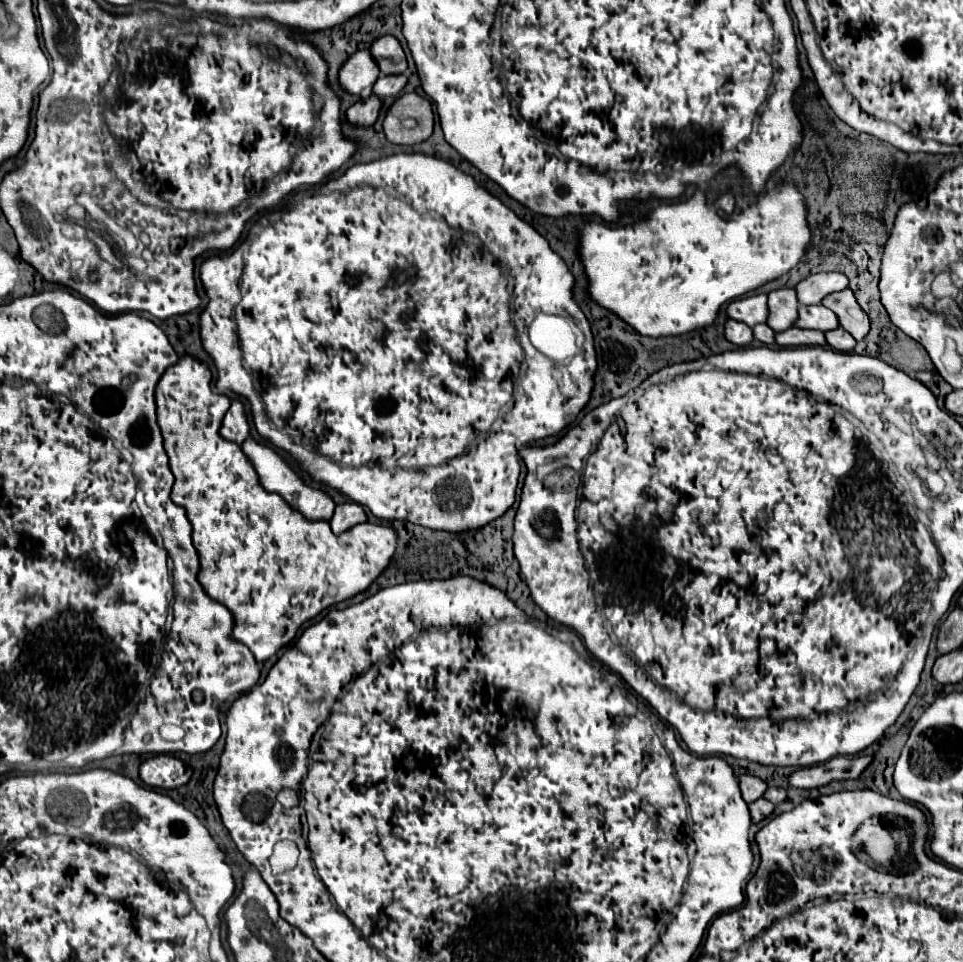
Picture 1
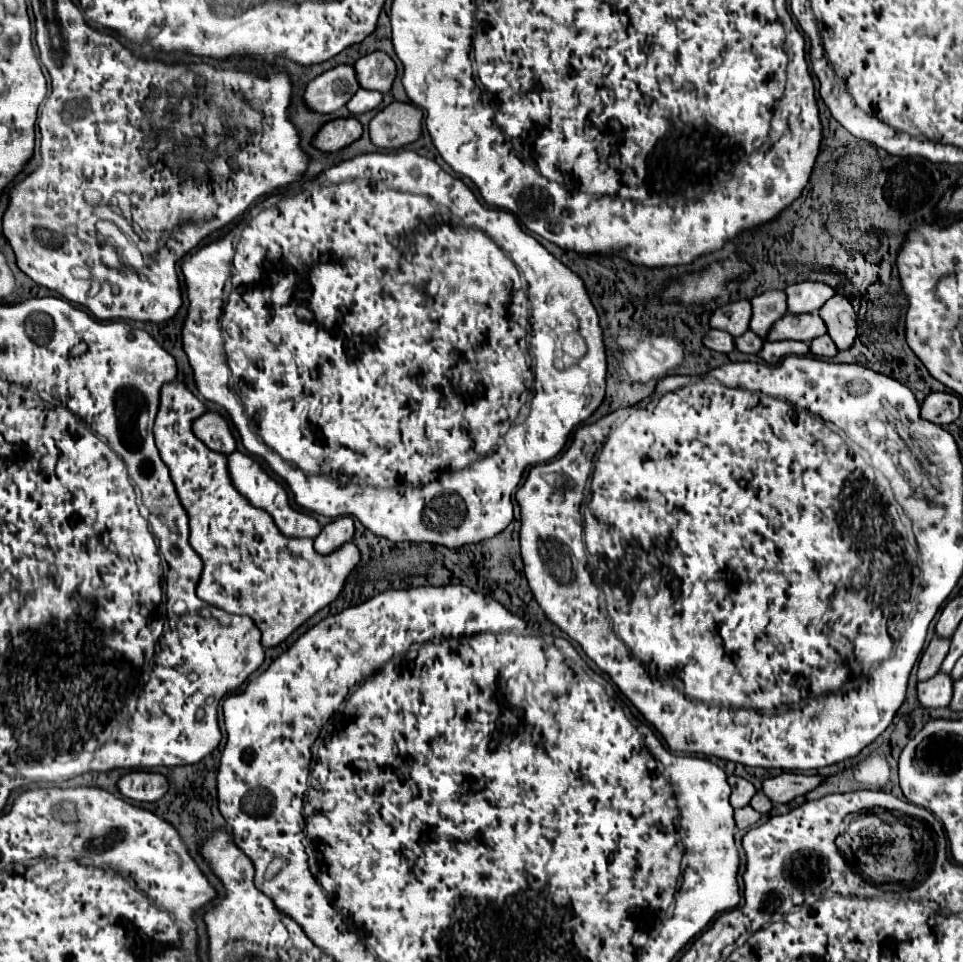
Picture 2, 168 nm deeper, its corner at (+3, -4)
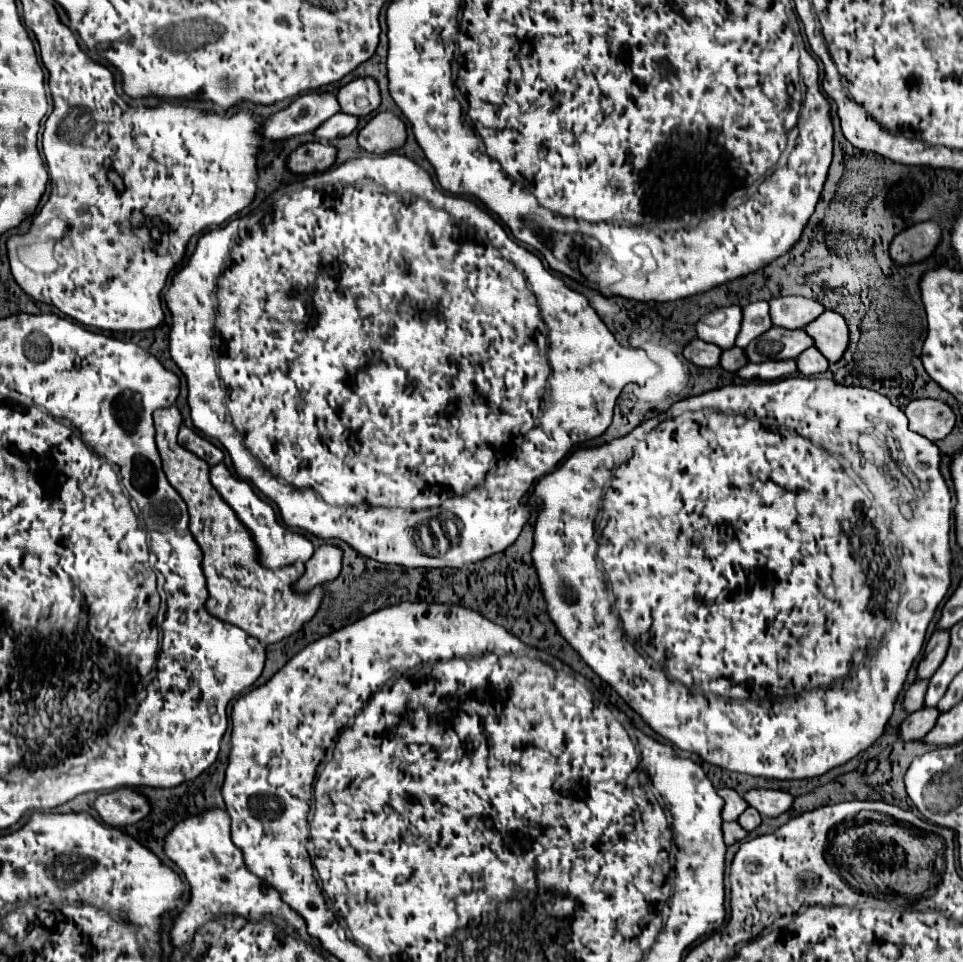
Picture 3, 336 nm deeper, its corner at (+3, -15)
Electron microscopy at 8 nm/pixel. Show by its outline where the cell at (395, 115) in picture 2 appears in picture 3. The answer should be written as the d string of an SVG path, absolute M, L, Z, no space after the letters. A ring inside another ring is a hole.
M378 113L360 129L358 143L374 155L400 149L406 143L406 123L394 113Z

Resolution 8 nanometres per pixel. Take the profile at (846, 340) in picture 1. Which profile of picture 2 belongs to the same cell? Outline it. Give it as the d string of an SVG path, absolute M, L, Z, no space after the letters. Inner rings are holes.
M826 334L818 336L816 340L810 342L810 354L818 356L818 358L832 358L832 356L836 356L836 352L838 352L836 344Z

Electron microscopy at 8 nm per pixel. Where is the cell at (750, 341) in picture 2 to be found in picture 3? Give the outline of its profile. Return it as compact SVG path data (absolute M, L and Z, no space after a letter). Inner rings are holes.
M730 347L726 351L722 351L722 359L720 359L720 367L726 371L738 371L748 363L744 349L740 347Z

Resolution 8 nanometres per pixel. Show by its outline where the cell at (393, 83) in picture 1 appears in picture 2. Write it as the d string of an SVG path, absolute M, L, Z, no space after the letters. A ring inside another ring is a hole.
M358 90L348 102L346 102L346 110L352 116L364 114L372 108L376 108L382 102L382 94L380 92L366 92L366 90Z

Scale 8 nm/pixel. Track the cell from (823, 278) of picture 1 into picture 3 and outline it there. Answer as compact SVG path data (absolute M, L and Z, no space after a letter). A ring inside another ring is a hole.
M776 297L770 301L770 317L774 325L786 329L804 329L824 311L826 307L822 303L806 297Z

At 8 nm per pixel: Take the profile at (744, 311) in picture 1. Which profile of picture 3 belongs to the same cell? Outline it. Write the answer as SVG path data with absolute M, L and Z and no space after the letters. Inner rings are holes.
M730 305L708 315L708 323L702 317L696 323L696 333L698 339L706 343L714 343L722 349L730 349L736 343L740 327L742 327L742 309L738 305Z

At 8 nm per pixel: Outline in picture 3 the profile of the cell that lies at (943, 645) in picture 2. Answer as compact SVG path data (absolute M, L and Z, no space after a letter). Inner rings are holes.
M918 679L918 681L914 681L912 687L906 691L906 695L904 695L904 709L906 709L908 713L914 713L914 711L918 711L918 709L924 707L922 699L924 699L924 695L926 695L926 683L928 683L928 679Z

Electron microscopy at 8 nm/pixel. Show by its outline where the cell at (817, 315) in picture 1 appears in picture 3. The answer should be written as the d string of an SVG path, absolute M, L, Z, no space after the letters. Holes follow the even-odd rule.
M774 325L746 347L746 355L750 363L762 363L766 359L796 359L812 345L814 341L804 329L784 329Z

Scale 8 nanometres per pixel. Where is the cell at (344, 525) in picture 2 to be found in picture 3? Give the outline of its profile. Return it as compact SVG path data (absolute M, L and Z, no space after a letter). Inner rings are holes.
M324 543L306 561L306 573L298 579L298 591L310 591L320 583L330 583L338 577L342 565L342 549L338 545Z

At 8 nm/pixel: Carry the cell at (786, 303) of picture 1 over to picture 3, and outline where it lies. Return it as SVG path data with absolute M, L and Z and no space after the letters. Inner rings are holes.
M758 301L758 303L750 303L744 309L744 321L742 321L742 329L738 333L736 345L738 347L748 347L750 341L754 341L758 335L766 333L774 323L770 319L770 305L768 301Z

